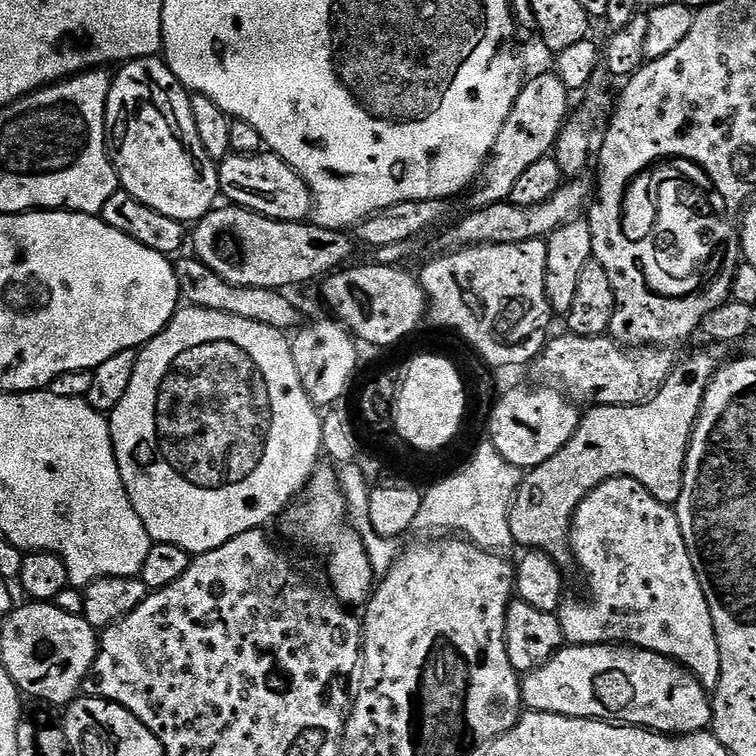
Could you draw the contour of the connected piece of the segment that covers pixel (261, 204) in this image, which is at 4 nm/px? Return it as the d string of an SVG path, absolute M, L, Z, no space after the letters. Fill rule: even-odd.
M271 150L261 151L254 156L237 156L229 154L224 160L219 161L218 171L220 173L220 196L229 205L237 208L248 208L251 212L262 214L271 220L298 220L307 221L312 214L312 195L306 186L306 182L299 176L287 162L277 156Z

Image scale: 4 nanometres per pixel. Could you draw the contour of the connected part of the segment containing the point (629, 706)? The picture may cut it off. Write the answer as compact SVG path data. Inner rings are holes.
M578 644L575 646L565 646L556 655L550 657L541 668L535 672L527 673L522 680L522 704L525 709L533 712L553 712L559 716L569 716L570 718L582 718L583 720L607 720L615 722L621 726L635 726L646 728L661 734L670 736L690 736L693 732L705 731L712 722L712 701L709 689L700 685L700 680L682 664L677 664L668 656L663 656L657 652L646 652L637 650L631 646L621 646L619 644Z

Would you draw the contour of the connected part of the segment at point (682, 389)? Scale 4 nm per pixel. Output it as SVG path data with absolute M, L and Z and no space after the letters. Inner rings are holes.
M700 352L689 360L681 359L656 395L645 404L610 406L598 404L581 415L578 430L546 462L523 473L520 489L508 511L513 545L524 550L548 552L561 566L571 565L570 547L572 516L577 503L603 480L615 476L634 478L654 498L673 506L680 501L684 485L684 463L692 445L692 432L704 405L704 395L716 377L718 363L708 352Z

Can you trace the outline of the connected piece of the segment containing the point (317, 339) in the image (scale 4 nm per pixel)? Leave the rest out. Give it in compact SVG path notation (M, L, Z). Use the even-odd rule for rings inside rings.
M332 318L327 319L320 320L309 328L301 327L290 340L294 354L294 370L298 370L302 390L306 390L308 397L320 410L327 409L328 405L349 395L348 383L356 372L356 347L358 347L352 333L343 324Z

